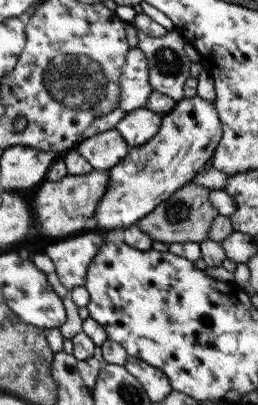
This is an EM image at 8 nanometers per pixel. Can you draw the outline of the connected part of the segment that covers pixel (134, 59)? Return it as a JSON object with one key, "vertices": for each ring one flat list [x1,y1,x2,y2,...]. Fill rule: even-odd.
{"vertices":[[137,47,128,50,127,59,120,77,120,103,126,113,146,106,154,92,149,83,149,68,143,51]]}

